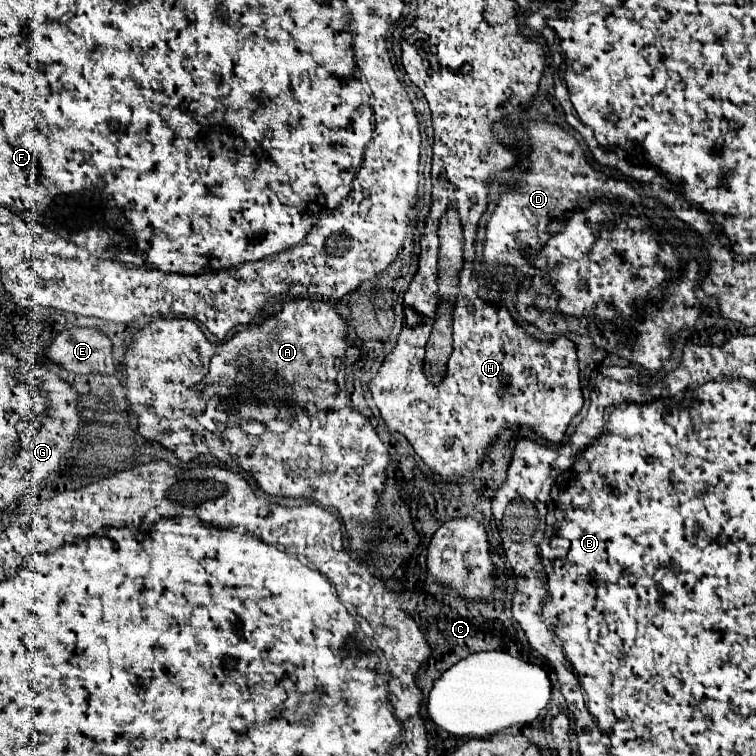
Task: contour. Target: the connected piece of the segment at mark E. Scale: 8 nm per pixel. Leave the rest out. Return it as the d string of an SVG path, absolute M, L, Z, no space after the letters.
M71 328L53 340L45 358L73 374L113 374L111 340L93 328Z

